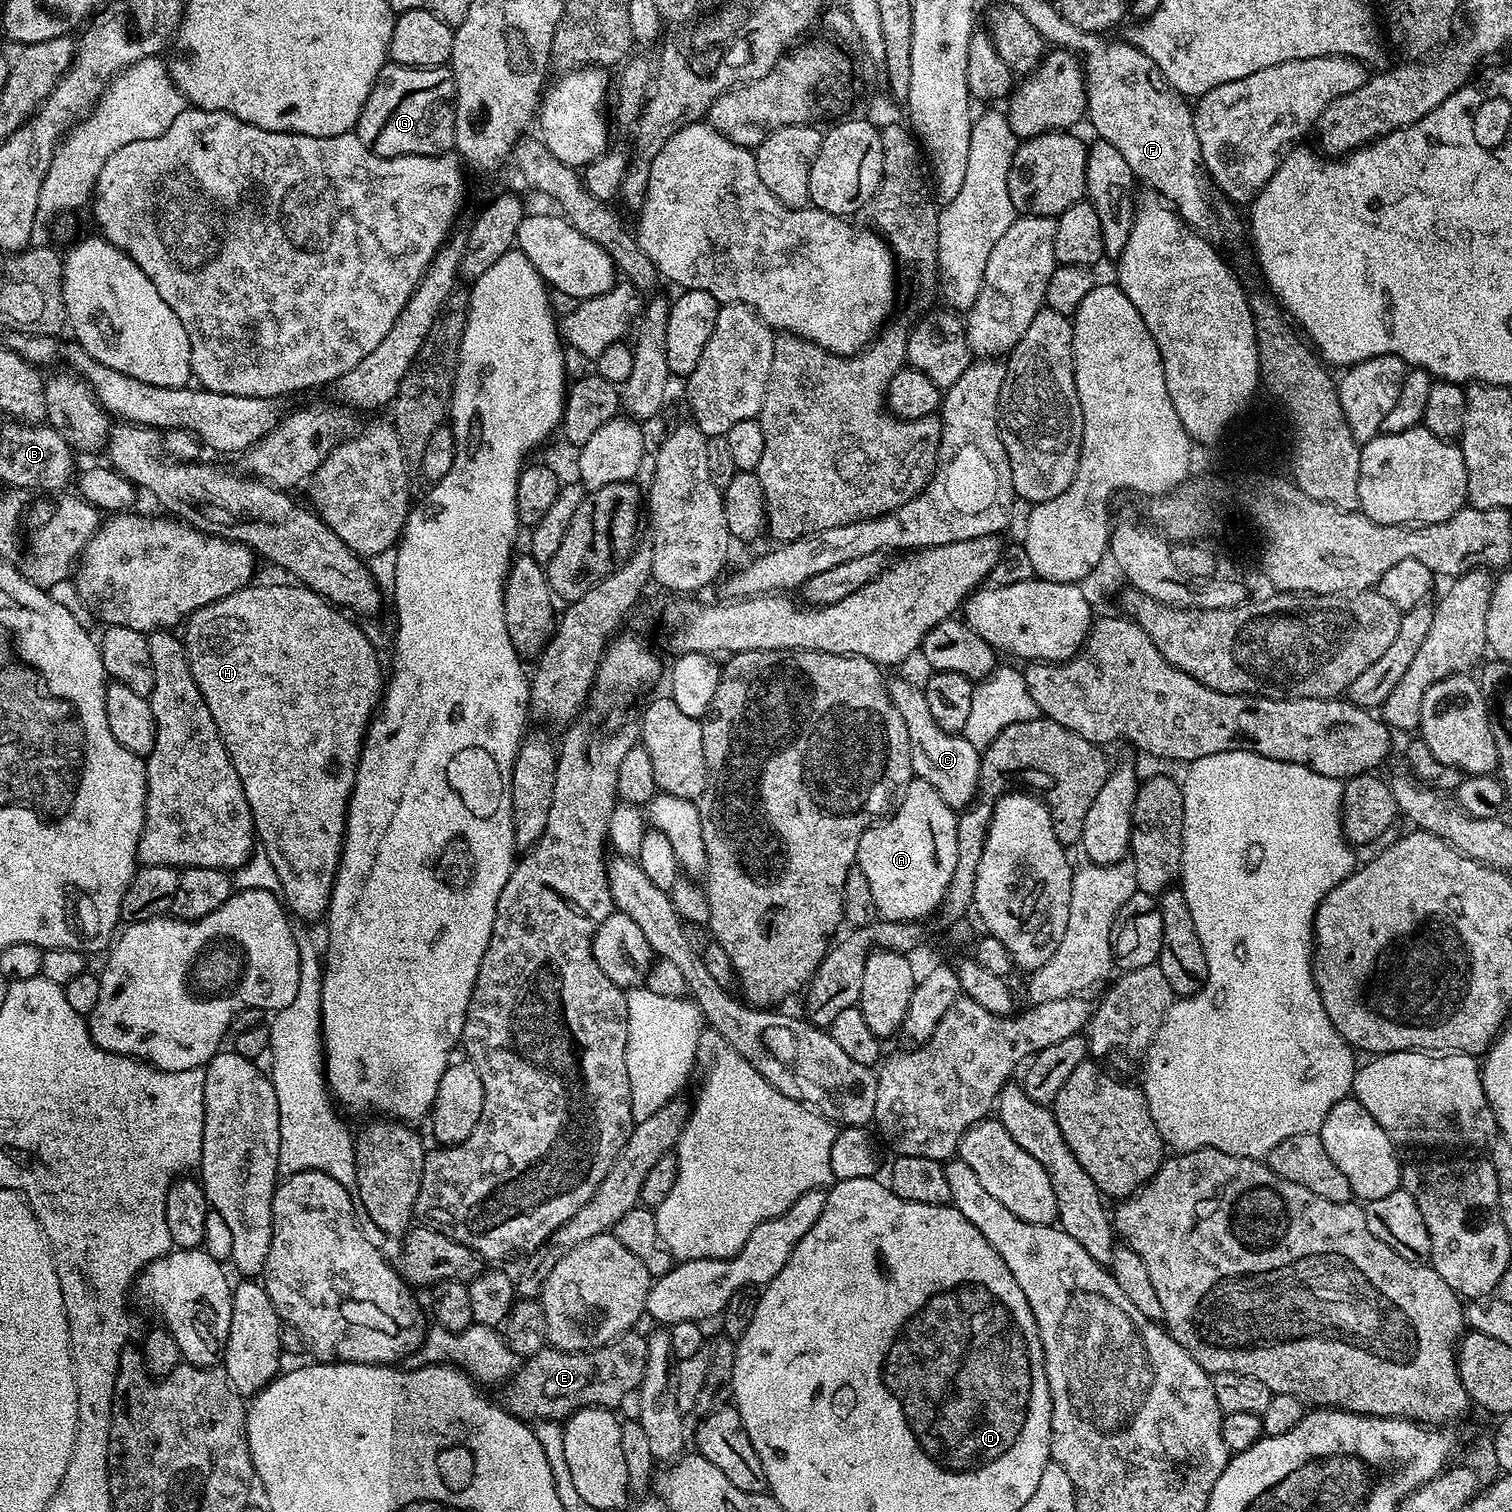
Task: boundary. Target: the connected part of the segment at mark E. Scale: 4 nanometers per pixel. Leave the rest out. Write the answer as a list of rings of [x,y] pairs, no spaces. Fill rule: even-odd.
[[[639,1331],[625,1332],[623,1336],[613,1340],[611,1344],[603,1344],[600,1348],[591,1348],[588,1352],[564,1352],[561,1348],[545,1346],[536,1356],[529,1356],[508,1377],[504,1388],[502,1406],[512,1416],[525,1422],[541,1420],[565,1421],[580,1408],[619,1409],[624,1400],[629,1399],[639,1389],[642,1374],[646,1370],[647,1339],[639,1336]]]

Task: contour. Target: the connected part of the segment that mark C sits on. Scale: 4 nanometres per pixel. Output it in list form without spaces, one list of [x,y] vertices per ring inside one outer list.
[[[908,680],[887,681],[888,693],[902,714],[902,722],[906,722],[906,730],[912,747],[912,771],[919,779],[930,782],[938,794],[942,794],[942,802],[953,810],[963,810],[976,799],[980,786],[980,754],[981,751],[967,741],[965,736],[942,730],[938,722],[930,715],[930,706],[926,706],[923,687],[919,683],[911,684]]]

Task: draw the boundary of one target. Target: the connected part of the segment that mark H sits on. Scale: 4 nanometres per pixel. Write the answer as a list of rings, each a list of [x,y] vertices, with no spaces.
[[[288,582],[292,584],[260,584],[255,586],[249,586],[246,588],[239,588],[234,594],[230,594],[226,598],[222,598],[218,602],[210,602],[206,606],[202,606],[193,612],[188,617],[186,623],[182,628],[182,639],[184,642],[184,649],[186,650],[186,658],[188,659],[188,665],[190,666],[190,674],[194,674],[194,682],[198,682],[198,690],[202,694],[202,698],[206,702],[206,706],[210,706],[210,714],[214,718],[214,726],[218,726],[218,734],[222,738],[222,742],[226,746],[226,750],[230,754],[232,759],[232,765],[234,770],[238,770],[238,778],[242,782],[242,790],[246,794],[246,802],[250,806],[252,811],[252,825],[256,828],[256,838],[259,847],[262,852],[269,856],[269,860],[274,870],[277,871],[277,876],[280,879],[279,891],[282,893],[282,900],[285,905],[291,910],[291,913],[295,916],[301,916],[304,920],[316,920],[325,915],[328,910],[328,903],[332,897],[332,887],[336,881],[336,871],[340,865],[340,852],[344,848],[344,827],[348,821],[348,800],[352,796],[352,787],[354,786],[354,778],[356,777],[356,767],[360,761],[360,747],[364,745],[364,735],[368,732],[368,725],[371,724],[373,716],[376,715],[381,699],[384,695],[386,687],[386,672],[380,669],[380,660],[376,657],[376,648],[368,641],[368,636],[355,624],[352,619],[349,618],[339,607],[333,606],[324,597],[318,595],[317,592],[312,591],[307,586],[301,586],[296,582]]]

